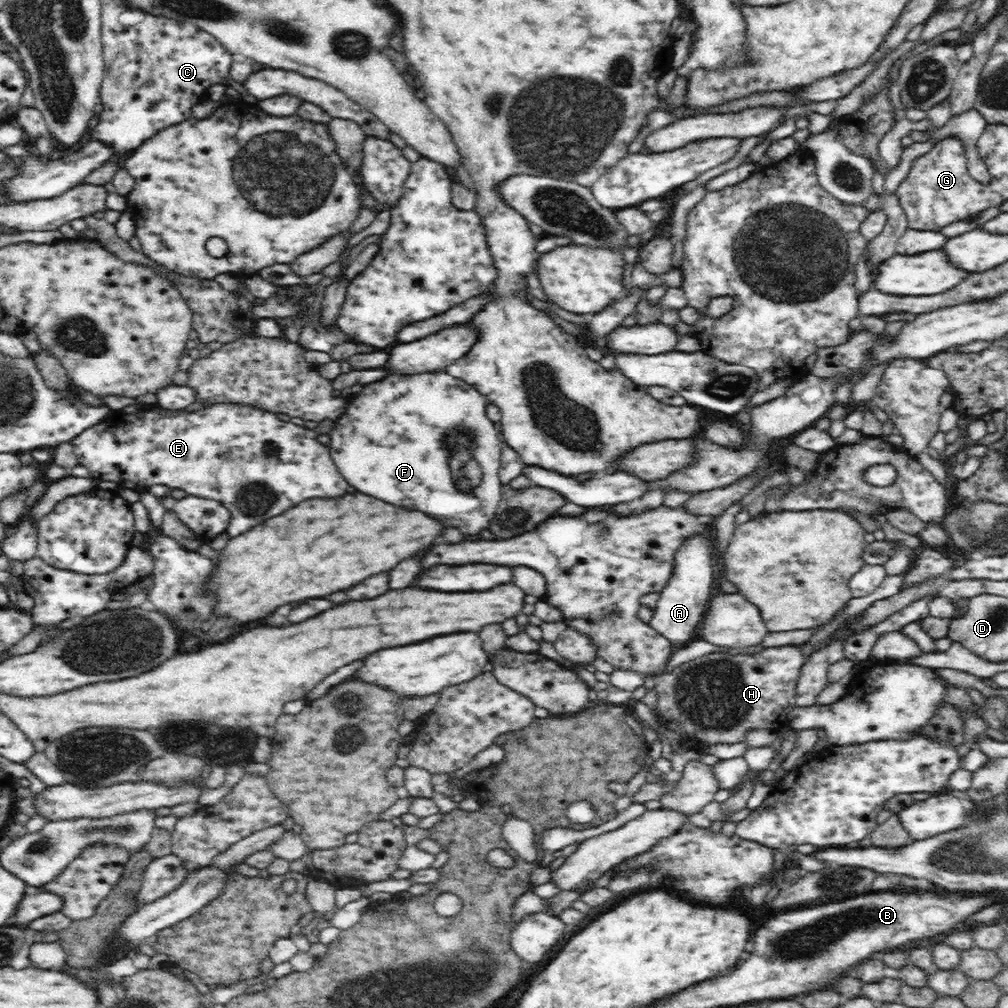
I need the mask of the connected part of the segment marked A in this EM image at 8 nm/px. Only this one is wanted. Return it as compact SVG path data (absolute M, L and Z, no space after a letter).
M692 539L677 553L675 575L670 580L653 610L650 626L668 639L674 650L687 647L689 643L697 639L697 633L702 627L704 616L708 612L708 602L712 583L714 582L712 572L712 558L715 546L709 541Z

